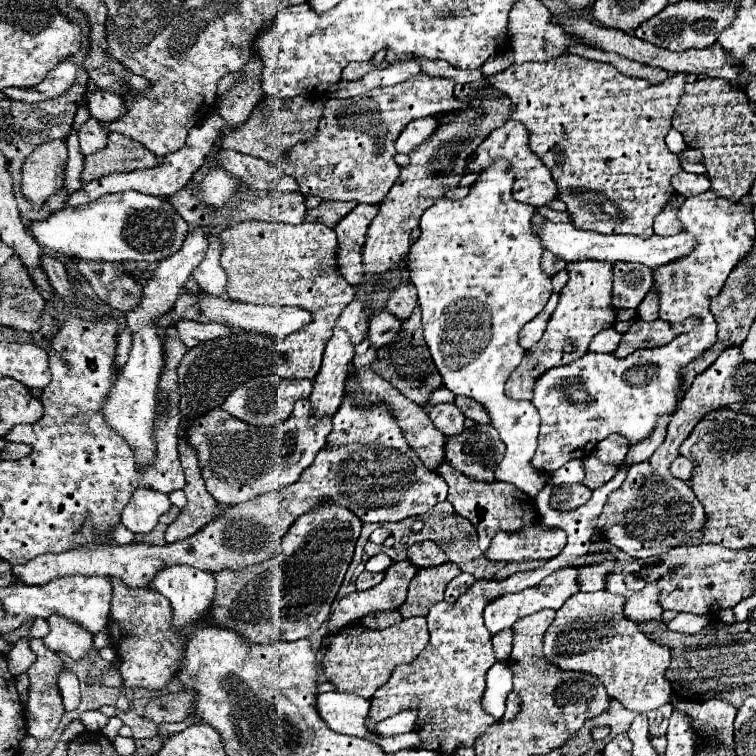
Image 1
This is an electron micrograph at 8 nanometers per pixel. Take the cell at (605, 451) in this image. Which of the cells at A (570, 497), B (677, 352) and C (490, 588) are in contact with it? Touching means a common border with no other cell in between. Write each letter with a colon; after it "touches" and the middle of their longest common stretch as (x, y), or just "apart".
A: apart
B: touches (609, 435)
C: touches (626, 452)

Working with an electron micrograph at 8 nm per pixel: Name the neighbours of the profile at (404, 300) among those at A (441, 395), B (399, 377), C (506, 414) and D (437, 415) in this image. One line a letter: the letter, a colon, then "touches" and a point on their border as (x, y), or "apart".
A: apart
B: touches (411, 314)
C: touches (416, 291)
D: apart

